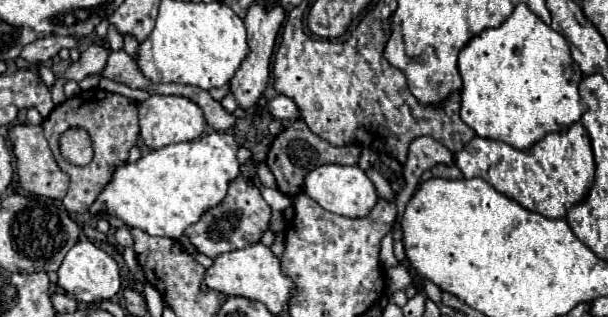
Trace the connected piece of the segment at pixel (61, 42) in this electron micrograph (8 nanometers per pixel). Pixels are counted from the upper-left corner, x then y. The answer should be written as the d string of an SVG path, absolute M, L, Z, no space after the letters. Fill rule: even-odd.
M43 37L43 39L37 39L29 45L25 45L25 49L21 51L21 59L29 61L29 63L43 63L51 57L55 57L59 53L59 49L71 49L71 47L77 47L77 39L73 37Z

